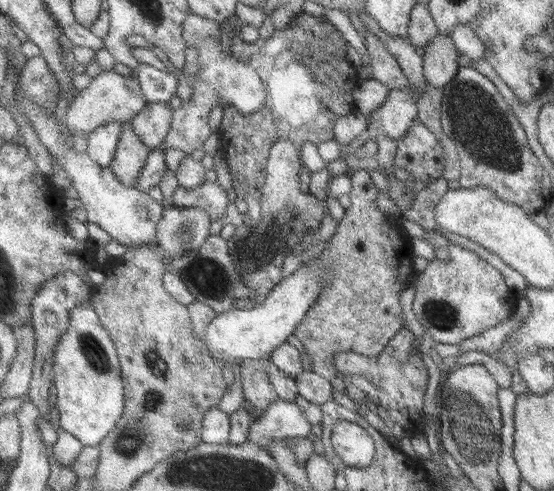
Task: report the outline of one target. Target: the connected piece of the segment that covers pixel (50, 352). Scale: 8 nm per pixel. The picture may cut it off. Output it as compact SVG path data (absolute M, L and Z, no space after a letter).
M73 271L58 273L48 282L44 282L41 289L38 289L37 295L33 298L32 303L32 323L35 329L35 339L37 339L37 357L35 366L33 366L33 376L28 393L29 399L41 410L43 418L49 420L51 416L51 405L49 405L49 391L53 385L54 379L54 359L57 343L61 335L67 331L71 323L71 311L79 304L92 300L93 286L85 284L81 275Z

